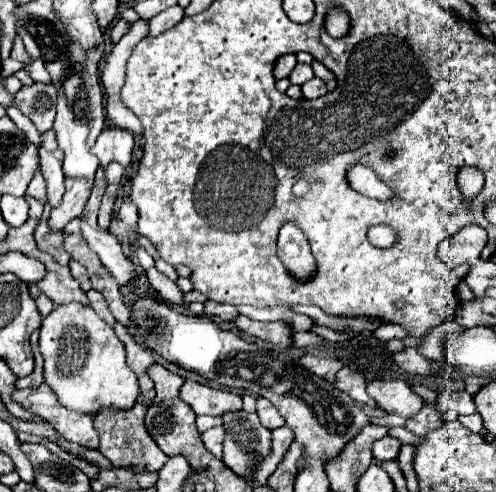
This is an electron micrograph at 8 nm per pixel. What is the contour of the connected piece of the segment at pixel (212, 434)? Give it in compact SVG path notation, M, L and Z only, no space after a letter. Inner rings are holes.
M219 426L219 428L211 428L207 432L201 434L203 438L203 444L207 446L207 450L215 456L215 458L221 458L221 450L223 450L223 438L225 438L225 430Z

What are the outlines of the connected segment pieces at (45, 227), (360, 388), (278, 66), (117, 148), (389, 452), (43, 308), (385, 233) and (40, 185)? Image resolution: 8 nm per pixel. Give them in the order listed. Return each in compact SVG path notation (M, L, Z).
M48 203L44 205L41 222L39 222L37 228L35 228L35 240L37 240L39 250L49 252L61 266L67 266L69 260L71 260L71 256L69 256L69 254L65 252L65 248L63 248L63 230L61 230L61 232L53 232L53 230L49 228L49 224L47 224L51 209L52 207Z
M345 366L345 368L341 368L337 372L337 382L335 382L335 388L337 390L349 394L355 402L361 402L361 404L367 404L371 408L377 408L375 400L369 398L369 394L365 392L365 384L367 384L365 378L359 372L351 370L349 366Z
M285 54L285 56L281 56L281 58L275 62L275 70L273 70L275 78L277 78L277 80L287 78L287 76L291 74L291 68L293 68L295 64L297 64L295 54Z
M109 126L99 134L91 152L99 158L101 166L107 166L109 162L119 162L121 166L129 166L133 152L133 134Z
M385 436L385 438L381 438L373 444L373 458L381 460L381 462L383 460L393 460L393 458L397 458L399 448L401 448L401 442L397 438Z
M31 284L29 286L29 290L31 290L31 296L33 296L33 300L37 302L37 308L39 308L39 312L41 312L41 316L47 316L51 310L53 310L53 302L35 286L35 284Z
M383 224L373 226L369 230L369 242L373 246L379 246L379 248L389 248L395 242L395 232L393 232L393 228L383 226Z
M37 172L37 174L35 174L35 178L31 180L31 184L29 184L29 188L27 188L25 196L33 196L33 198L35 198L35 200L39 200L41 204L45 204L45 202L47 202L47 196L45 196L45 180L43 180L41 172Z

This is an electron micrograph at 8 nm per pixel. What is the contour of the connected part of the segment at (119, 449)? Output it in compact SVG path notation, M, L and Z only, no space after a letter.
M155 390L139 394L135 406L131 410L105 410L95 418L95 428L99 432L99 452L111 460L113 466L145 466L147 470L157 472L167 458L167 454L161 452L161 448L155 444L155 440L149 436L145 428L145 412L149 404L155 398Z

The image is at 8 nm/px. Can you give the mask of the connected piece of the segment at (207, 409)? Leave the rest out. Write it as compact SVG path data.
M185 380L185 384L179 390L179 398L193 408L195 414L209 414L209 416L223 416L225 412L241 410L241 396L227 392L227 390L215 390L205 384L199 384L195 380Z

